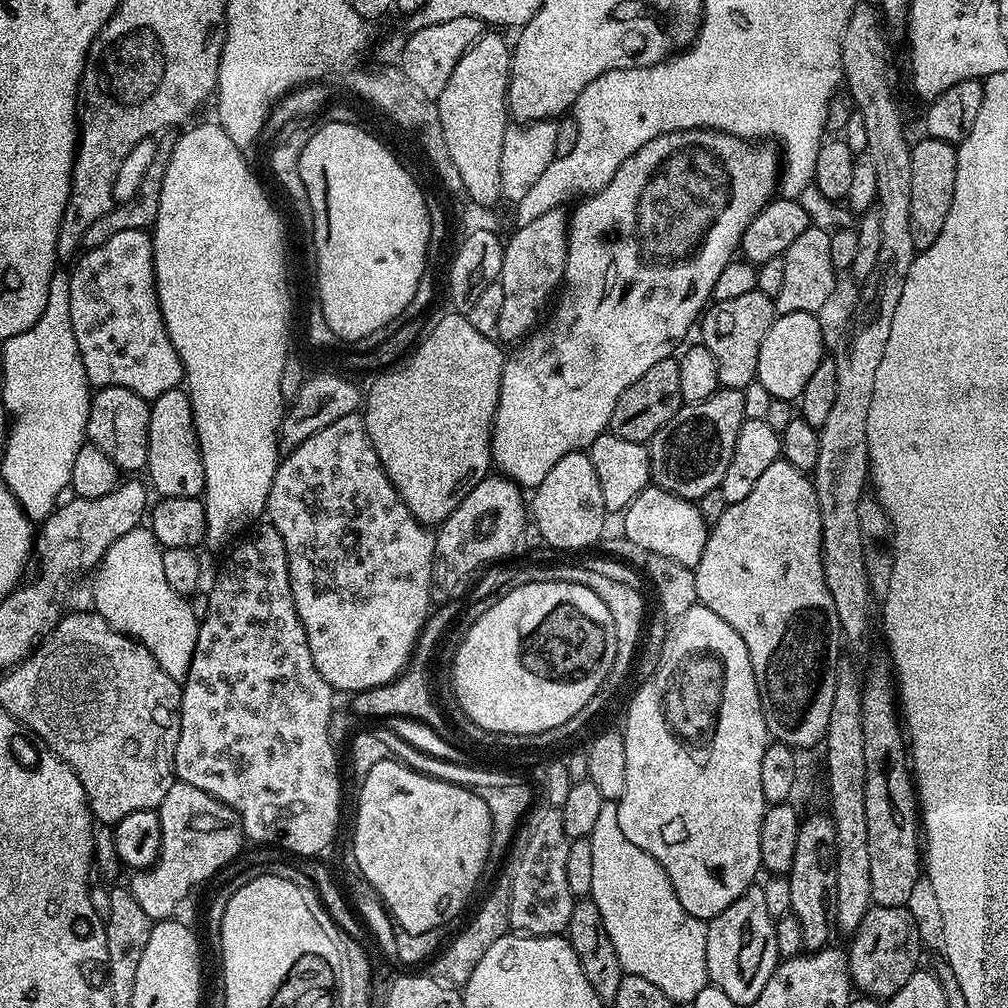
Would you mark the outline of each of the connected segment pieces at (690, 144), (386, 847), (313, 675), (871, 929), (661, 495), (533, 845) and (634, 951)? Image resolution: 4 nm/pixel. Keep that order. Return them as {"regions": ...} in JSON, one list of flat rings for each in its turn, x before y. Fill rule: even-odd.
{"regions":[[[691,128,685,132,667,132,665,136,659,136,646,142,646,146,642,146,634,154,630,154,630,158,626,158,626,162,622,162,622,166,618,166,614,178,610,178,610,182,602,191,591,193,587,198,581,199,584,201,573,212,570,212,568,257,564,267,562,291,555,301,555,304,557,303,556,309,554,309,554,304,548,325,544,329,541,327,539,330,533,331,515,349,517,352,513,356,509,355,504,361,504,373,500,383,500,404,496,407,496,422,492,426,492,462,503,475,520,485,521,489,535,490,542,482,542,478,546,478,546,474,550,474,550,470,553,468,554,462,558,462,558,458,592,447,594,438,598,438,600,433,611,425,614,406,618,402,618,398,622,398,622,394,626,394,626,390,630,390,630,386,634,386,634,382,638,382,638,378,642,378,642,374,646,374,646,370,650,370,654,366,654,362,669,359,677,351,676,343,691,328,693,331,694,325,701,319,706,305,712,300,714,282,718,282,718,274,722,274,722,270,726,270,726,266,737,255,740,239,746,226,766,207,768,201,773,199,778,188,778,177,781,171,782,164,778,159,777,149,771,143,739,140,737,136,716,132,713,128],[716,160,724,160,724,197,720,200,720,208,708,208,708,196,704,192,694,193,692,200,683,204,680,199,684,196,684,188,712,188,715,186]],[[389,758,378,762,368,774,362,778,364,784,360,788,360,801,356,804,356,833,350,839,350,845,360,867,359,875,368,879,368,884,373,888,375,895,382,901,385,909,390,913,391,919,403,931,410,934,422,934,426,930,444,928,447,920,452,920,464,908,468,895,476,888,480,875,486,872,488,863,488,851,492,841,492,823,490,822,490,810,486,810,486,802,482,802,479,791,471,787,463,788,460,784,452,784,451,779,435,780,434,777,423,776,421,773,408,768,395,758]],[[260,522,247,534,241,535,228,550,228,557,225,558,212,589,206,593,208,609,200,620,194,658,190,658,190,670,180,689,180,733,178,746,174,750,175,779,190,786,198,786,198,790,206,790,206,794,218,798,218,802,234,809,240,815,240,825,243,826,244,835,249,841,257,840,257,845,275,846,280,850,285,848,292,856,316,858,324,854,320,852,331,846,332,839,336,836,336,827,340,824,340,760,336,757,332,732,328,729,332,724,334,689,330,682,326,682,326,678,322,678,322,674,318,674,318,666,314,666,314,657,310,654,310,646,306,642,306,630,294,606,292,579,288,573,286,546,282,542,282,534,278,534,278,530,271,524]],[[872,906,856,932,850,936,850,942,852,945,847,945,846,951,853,985,863,995,875,997,881,1002,897,994,921,967,919,928,907,907]],[[649,486,642,490,642,494,638,494,638,498,634,498,634,502,630,502,630,506,625,508,622,513,624,519,624,536,632,544,644,548,645,553,653,552,654,554,662,554,666,558,670,558,674,562,682,562,682,566,695,569,696,564,702,558,702,550,708,541,710,525,703,520,700,513,698,503,684,500,680,496,675,496,673,492,667,492,655,486]],[[545,803,531,811,526,822,530,831,519,847,519,860,511,879,509,929,526,936,559,936,567,933,574,897,566,883,566,850,568,835,562,827,559,807]],[[604,803,588,841,590,851,594,854,594,886,590,898,598,906,602,922,605,923,606,934,614,944,623,971,630,975,638,975,639,978,646,978,651,985,658,986,659,990,672,1000,673,1005,691,1005,692,1000,698,998,700,991,710,984,706,970,707,923,682,910,682,902,678,902,678,894,674,894,674,886,666,870,662,870,660,863,650,858,646,850,634,846,634,842,630,842,630,838,622,834,622,826,618,826,618,810,615,803]]]}

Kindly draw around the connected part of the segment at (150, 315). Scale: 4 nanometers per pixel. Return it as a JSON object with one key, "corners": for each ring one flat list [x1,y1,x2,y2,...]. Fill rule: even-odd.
{"corners":[[122,230,114,234,114,238,106,238,102,246,87,249,75,264,76,269,70,272,70,318,89,385,93,389,122,386,134,390,134,394,149,402,166,394,166,390,181,387,184,367,174,350,174,342,170,342,160,300,156,297,151,235,145,230]]}

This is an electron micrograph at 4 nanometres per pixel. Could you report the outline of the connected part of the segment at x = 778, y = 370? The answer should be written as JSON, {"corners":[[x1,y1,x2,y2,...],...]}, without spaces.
{"corners":[[795,312,785,316,777,315,776,321,766,330,766,338,762,338,762,350,758,350,758,366,756,367,756,380,766,386,774,400,795,401,806,390,806,382,818,370,820,361,825,359,824,332,820,329,821,317,815,312]]}

